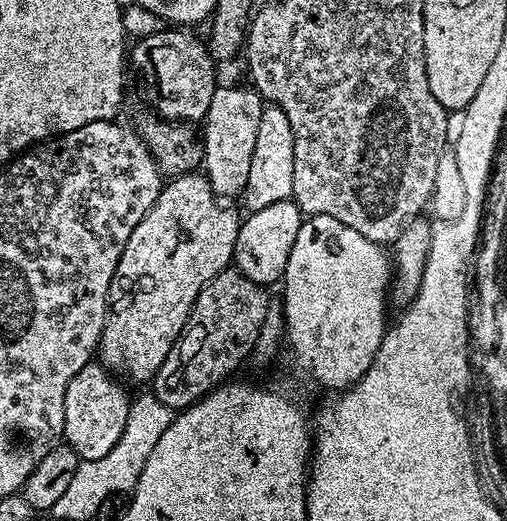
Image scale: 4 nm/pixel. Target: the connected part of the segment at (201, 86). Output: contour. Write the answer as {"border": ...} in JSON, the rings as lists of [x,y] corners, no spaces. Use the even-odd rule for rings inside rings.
{"border":[[[164,29],[156,31],[145,39],[140,39],[130,47],[130,63],[140,70],[140,83],[144,86],[144,99],[151,110],[161,119],[179,121],[189,125],[199,124],[210,109],[210,97],[214,97],[218,86],[216,80],[217,60],[208,51],[207,42],[196,35],[191,35],[188,29]]]}

